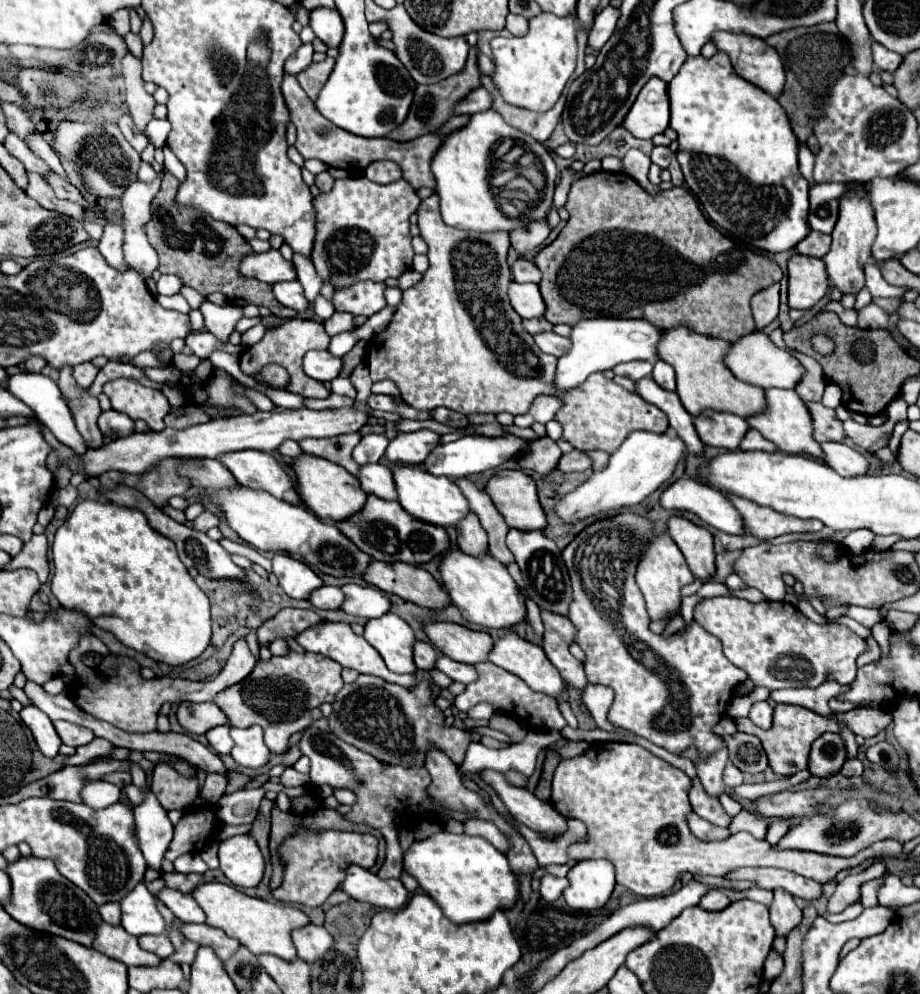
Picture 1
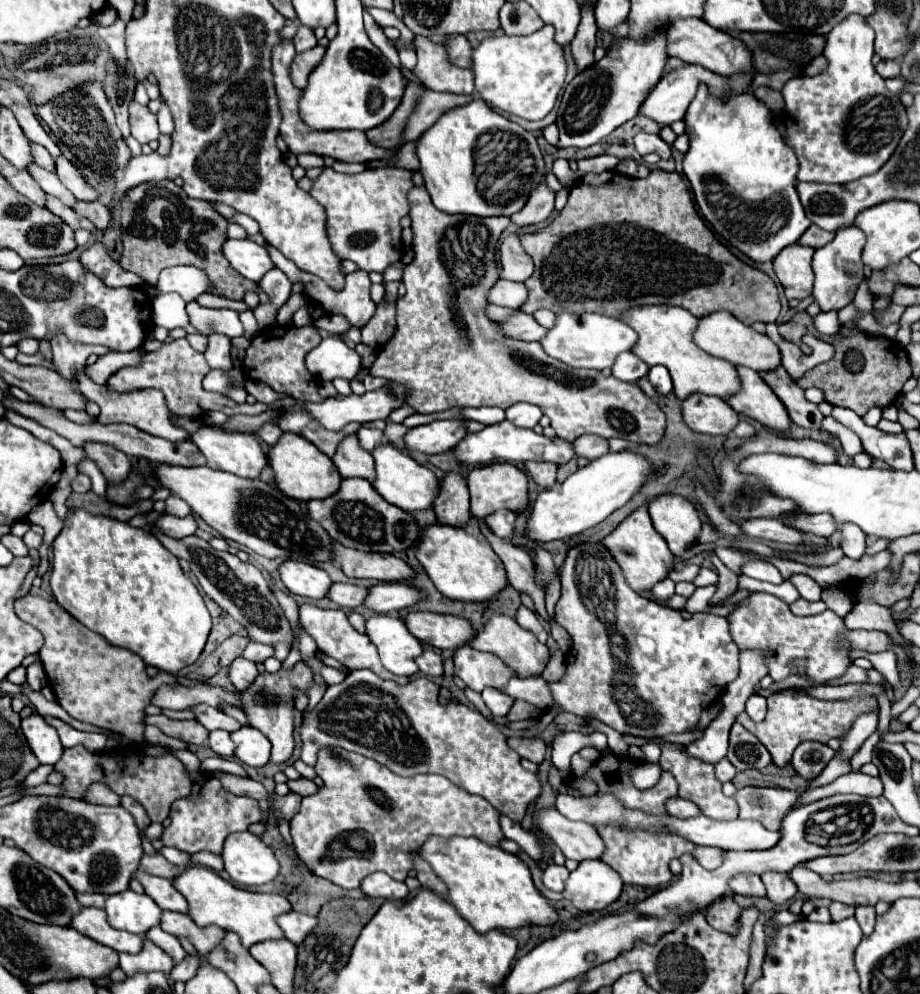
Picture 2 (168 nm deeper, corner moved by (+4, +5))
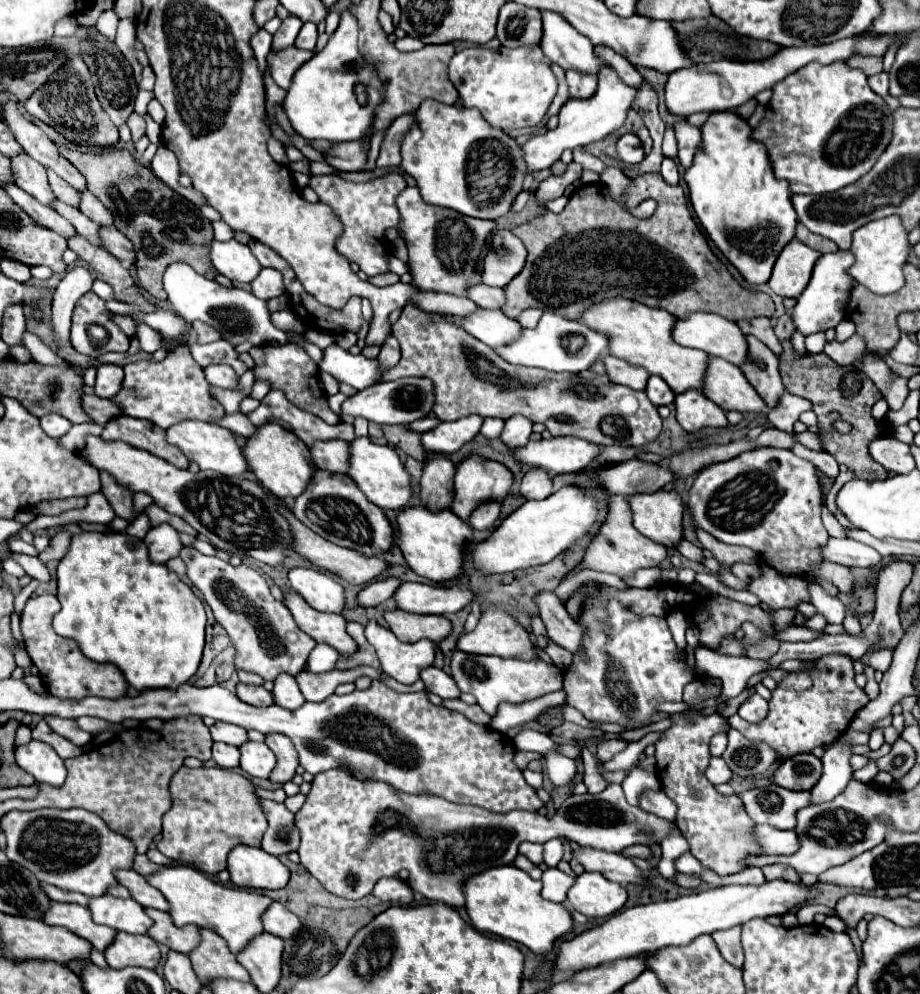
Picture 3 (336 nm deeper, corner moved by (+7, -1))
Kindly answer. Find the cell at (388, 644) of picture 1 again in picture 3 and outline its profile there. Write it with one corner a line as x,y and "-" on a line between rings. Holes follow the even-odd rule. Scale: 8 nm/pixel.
369,620
365,626
367,640
375,646
381,670
393,676
397,682
413,684
419,680
421,668
433,664
435,658
435,644
429,640
419,640
415,644
405,644
397,640
397,636
387,628

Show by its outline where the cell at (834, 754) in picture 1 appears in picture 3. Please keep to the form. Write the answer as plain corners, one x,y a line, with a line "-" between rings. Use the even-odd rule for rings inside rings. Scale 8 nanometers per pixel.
797,754
781,762
775,772
775,784
789,790
811,790
823,774
823,764
813,754

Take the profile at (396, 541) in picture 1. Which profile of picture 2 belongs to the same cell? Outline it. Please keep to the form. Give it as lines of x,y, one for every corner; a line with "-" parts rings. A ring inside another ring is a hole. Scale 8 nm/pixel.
342,478
336,494
322,500
310,500
306,506
310,518
314,518
332,540
348,548
392,554
414,546
420,536
420,528
414,518
398,506
390,506
364,478

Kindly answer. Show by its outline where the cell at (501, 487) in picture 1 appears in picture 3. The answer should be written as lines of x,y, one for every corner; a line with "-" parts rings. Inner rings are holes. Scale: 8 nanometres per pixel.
469,456
457,466
455,500
451,512
469,520
473,510
483,502
503,502
513,486
513,474
499,462

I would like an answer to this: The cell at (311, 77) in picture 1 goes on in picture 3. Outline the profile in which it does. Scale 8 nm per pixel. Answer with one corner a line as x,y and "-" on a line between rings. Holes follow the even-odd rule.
295,46
287,48
287,50
279,50
279,52
269,52
267,56
267,62
269,62
269,68
271,68
271,74
273,74
273,80
283,88
287,90
291,86
291,80
295,76
295,72
307,62
313,58
315,52
309,52
309,50
299,50

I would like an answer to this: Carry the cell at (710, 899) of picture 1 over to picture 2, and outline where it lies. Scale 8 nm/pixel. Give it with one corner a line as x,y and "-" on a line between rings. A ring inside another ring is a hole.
730,898
722,900
722,902
716,902
714,906
710,906
708,910
710,914
710,926
716,928
716,930
722,930
726,934
738,934
738,918
742,914
742,908
732,902

